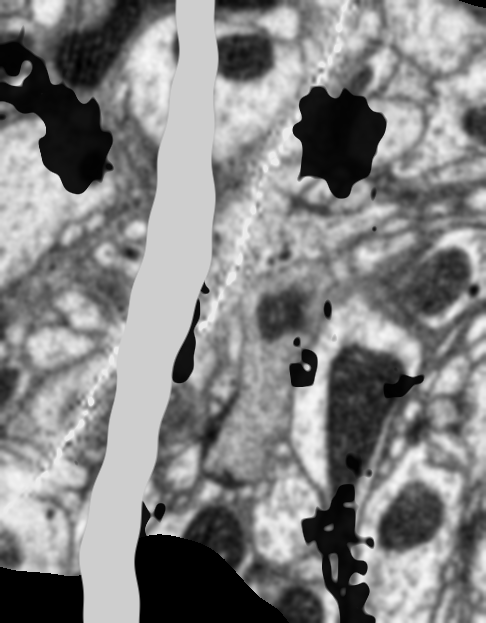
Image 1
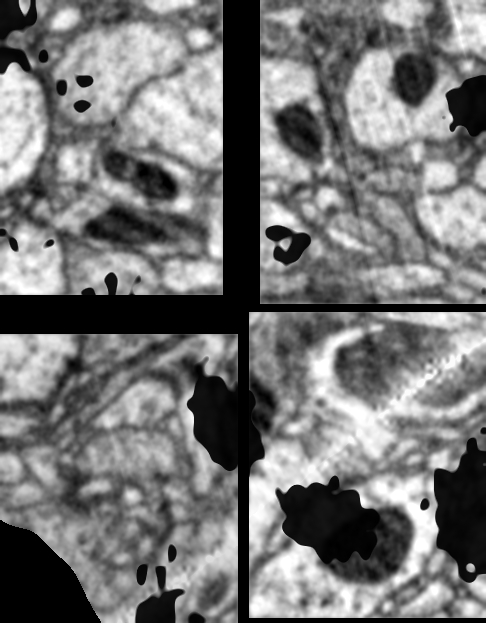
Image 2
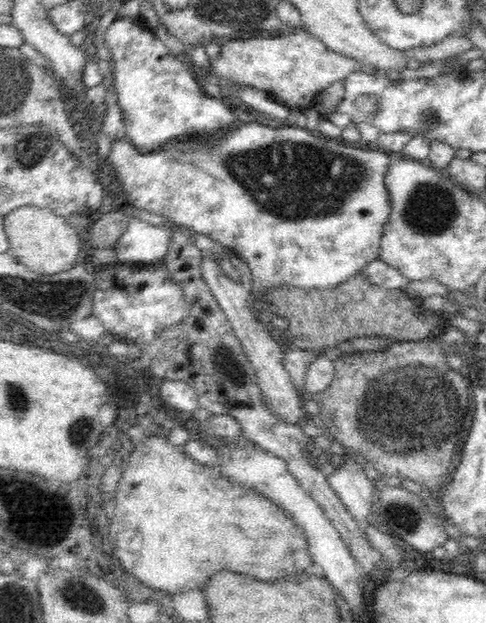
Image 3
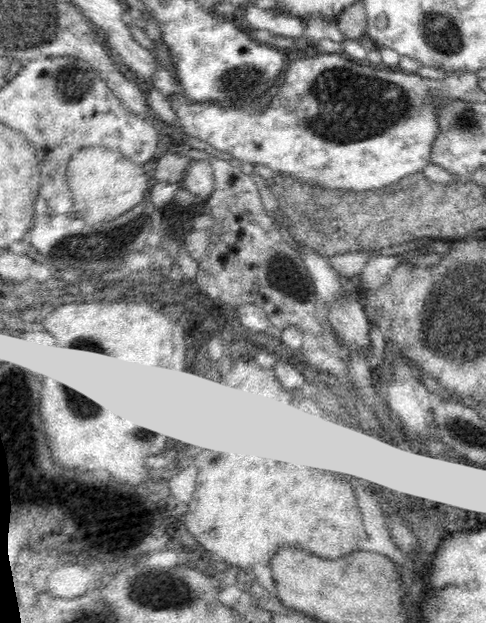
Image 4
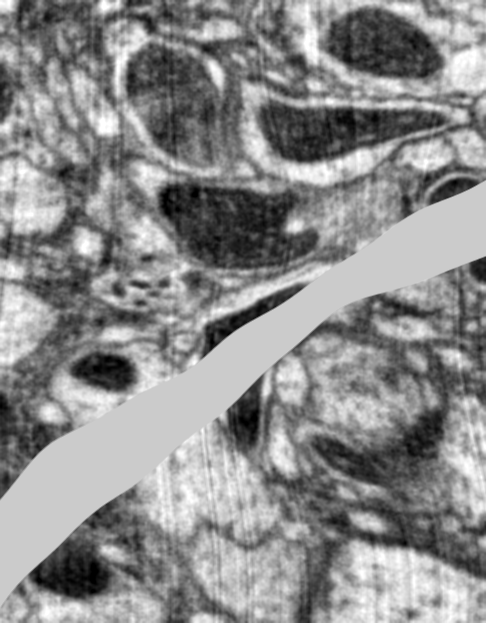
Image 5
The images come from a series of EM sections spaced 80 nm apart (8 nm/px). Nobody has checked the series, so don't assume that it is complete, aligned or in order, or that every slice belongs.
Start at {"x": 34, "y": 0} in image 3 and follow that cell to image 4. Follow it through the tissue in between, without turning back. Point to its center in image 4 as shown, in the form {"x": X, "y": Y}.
{"x": 100, "y": 5}

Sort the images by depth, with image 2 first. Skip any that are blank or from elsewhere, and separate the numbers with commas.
2, 5, 1, 4, 3

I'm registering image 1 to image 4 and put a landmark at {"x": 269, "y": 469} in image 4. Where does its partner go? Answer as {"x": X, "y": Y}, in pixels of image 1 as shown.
{"x": 51, "y": 211}

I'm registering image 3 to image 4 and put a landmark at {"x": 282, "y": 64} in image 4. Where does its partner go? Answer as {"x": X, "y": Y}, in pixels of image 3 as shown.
{"x": 236, "y": 123}

